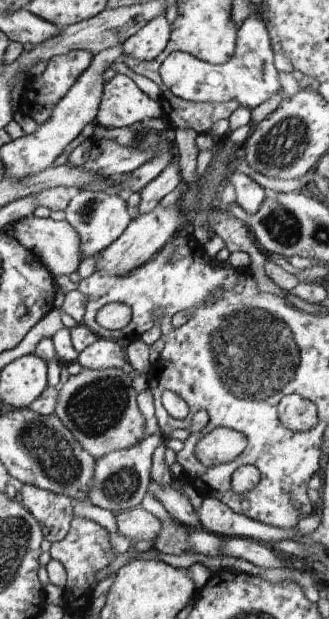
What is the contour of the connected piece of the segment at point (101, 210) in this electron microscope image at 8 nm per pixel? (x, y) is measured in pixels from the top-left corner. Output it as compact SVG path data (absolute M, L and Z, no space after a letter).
M101 190L81 191L71 199L67 210L64 211L66 221L79 234L81 260L94 256L113 244L123 234L133 217L132 211L127 206L125 196L101 192Z

